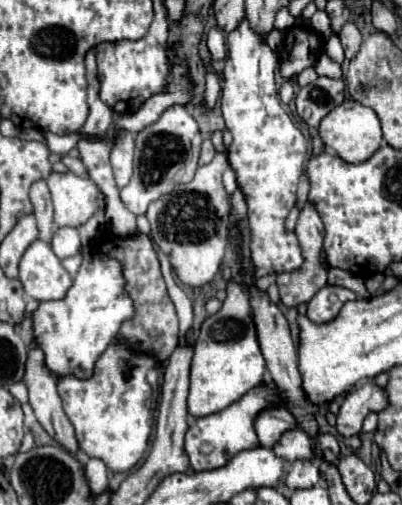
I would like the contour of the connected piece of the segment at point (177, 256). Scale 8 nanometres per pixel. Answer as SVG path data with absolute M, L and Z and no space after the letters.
M215 154L215 158L199 166L195 178L189 184L179 184L173 192L161 196L149 204L147 220L151 224L153 242L169 254L169 262L177 278L187 286L205 286L219 272L221 260L225 256L229 240L229 196L223 188L221 176L229 166L225 154Z

